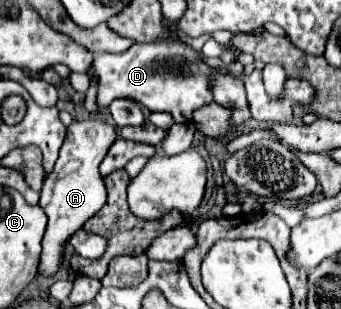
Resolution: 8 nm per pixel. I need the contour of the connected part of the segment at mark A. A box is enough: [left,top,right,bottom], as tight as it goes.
[38,118,116,278]

